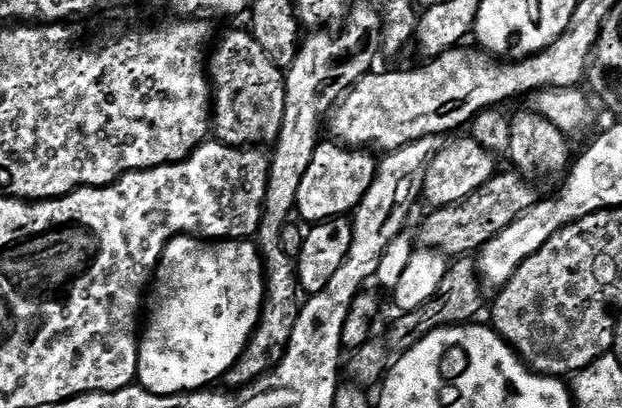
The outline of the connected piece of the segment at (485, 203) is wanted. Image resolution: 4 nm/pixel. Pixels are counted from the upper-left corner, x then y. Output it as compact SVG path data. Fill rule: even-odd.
M500 170L481 189L459 203L450 203L447 207L434 208L431 216L419 227L418 242L424 248L434 248L447 257L467 257L478 252L495 235L499 235L521 213L525 213L537 201L537 194L530 182L518 171Z

